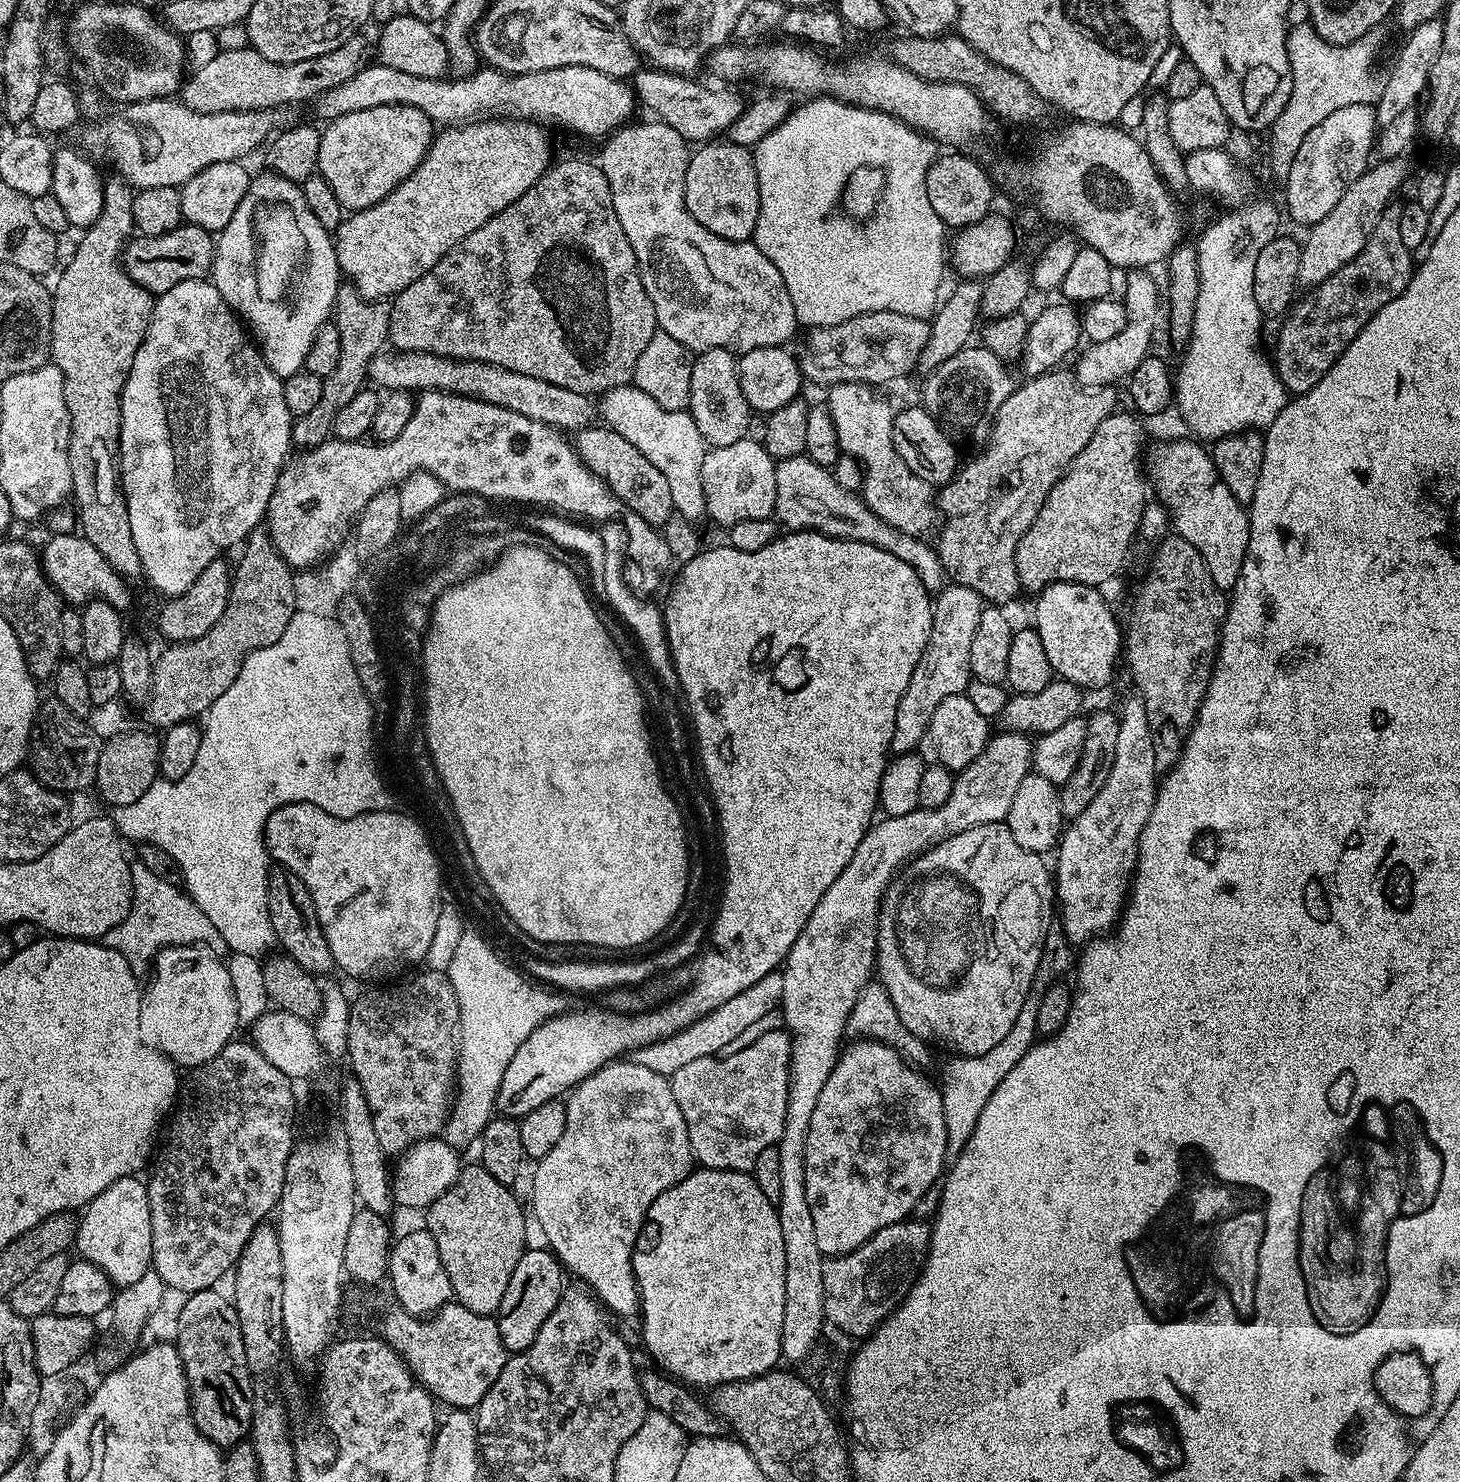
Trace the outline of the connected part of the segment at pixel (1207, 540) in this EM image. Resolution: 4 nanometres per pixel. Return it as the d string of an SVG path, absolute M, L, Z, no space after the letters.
M1192 438L1189 439L1168 440L1165 444L1154 445L1152 453L1149 456L1147 453L1146 456L1146 476L1150 481L1151 491L1152 488L1156 491L1155 499L1163 504L1168 512L1175 535L1190 542L1190 546L1194 546L1194 550L1198 550L1198 554L1202 554L1204 565L1210 570L1210 578L1214 578L1214 586L1218 586L1228 594L1238 582L1242 562L1248 553L1248 539L1250 538L1248 512L1245 505L1239 504L1234 498L1234 494L1230 494L1226 482L1220 480L1209 449L1203 443Z

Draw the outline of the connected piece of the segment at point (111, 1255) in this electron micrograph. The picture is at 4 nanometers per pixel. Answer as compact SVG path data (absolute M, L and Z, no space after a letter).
M136 1176L118 1178L102 1194L98 1194L83 1209L76 1225L74 1248L83 1259L94 1262L98 1270L108 1275L117 1289L138 1282L152 1266L152 1235L150 1234L150 1202L148 1185Z

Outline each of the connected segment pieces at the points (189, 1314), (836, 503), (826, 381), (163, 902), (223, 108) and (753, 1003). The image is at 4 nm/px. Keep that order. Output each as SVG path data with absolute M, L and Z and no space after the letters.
M210 1288L191 1293L176 1316L174 1337L188 1383L192 1421L221 1450L247 1441L252 1430L252 1370L246 1362L236 1305L225 1293L224 1296L220 1290Z
M806 454L777 460L775 466L777 502L774 516L783 527L785 524L785 529L793 532L821 532L836 540L876 544L882 550L894 554L894 558L902 558L902 562L906 562L906 566L910 566L914 574L918 574L928 593L935 594L944 589L946 573L931 543L926 544L925 539L911 536L882 522L865 506L863 499L855 491L840 486L829 469L818 466L818 462L814 462Z
M867 312L838 326L811 329L804 340L804 349L798 352L800 370L805 381L813 380L816 384L824 384L823 386L853 383L881 386L887 380L900 380L912 371L917 371L920 355L924 352L931 333L927 319L915 320L897 312Z
M139 860L132 864L131 886L132 904L130 914L118 926L112 927L102 937L102 942L108 948L118 950L126 958L126 962L130 963L130 968L134 971L136 977L142 978L149 973L150 963L165 946L199 945L209 943L208 940L210 939L215 939L216 931L210 923L210 918L207 918L206 914L198 909L197 904L189 898L188 894L183 892L179 885L166 882L164 878L159 878L158 875L151 873Z
M364 34L351 36L342 46L326 50L320 56L293 64L275 64L250 46L242 50L219 51L212 62L197 67L183 81L179 99L198 114L222 114L293 106L299 100L315 101L326 90L350 82L358 70L370 62L368 40Z
M779 971L769 974L766 978L758 978L754 986L746 986L742 994L734 994L730 1002L722 1002L714 1010L710 1010L702 1018L698 1018L693 1024L688 1024L685 1028L673 1031L673 1036L668 1036L665 1040L656 1040L653 1044L641 1043L635 1049L635 1063L646 1070L654 1070L662 1074L665 1078L670 1078L682 1066L689 1062L694 1062L694 1058L706 1058L707 1056L721 1055L750 1026L753 1022L758 1022L762 1014L770 1014L780 1008L782 998L782 975Z

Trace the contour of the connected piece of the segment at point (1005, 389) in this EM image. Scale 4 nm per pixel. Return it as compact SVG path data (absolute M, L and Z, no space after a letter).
M969 346L962 349L954 358L942 362L927 373L924 389L921 390L922 407L944 425L953 437L972 444L987 445L992 435L992 423L1006 398L1010 398L1014 381L1007 363L983 346Z

